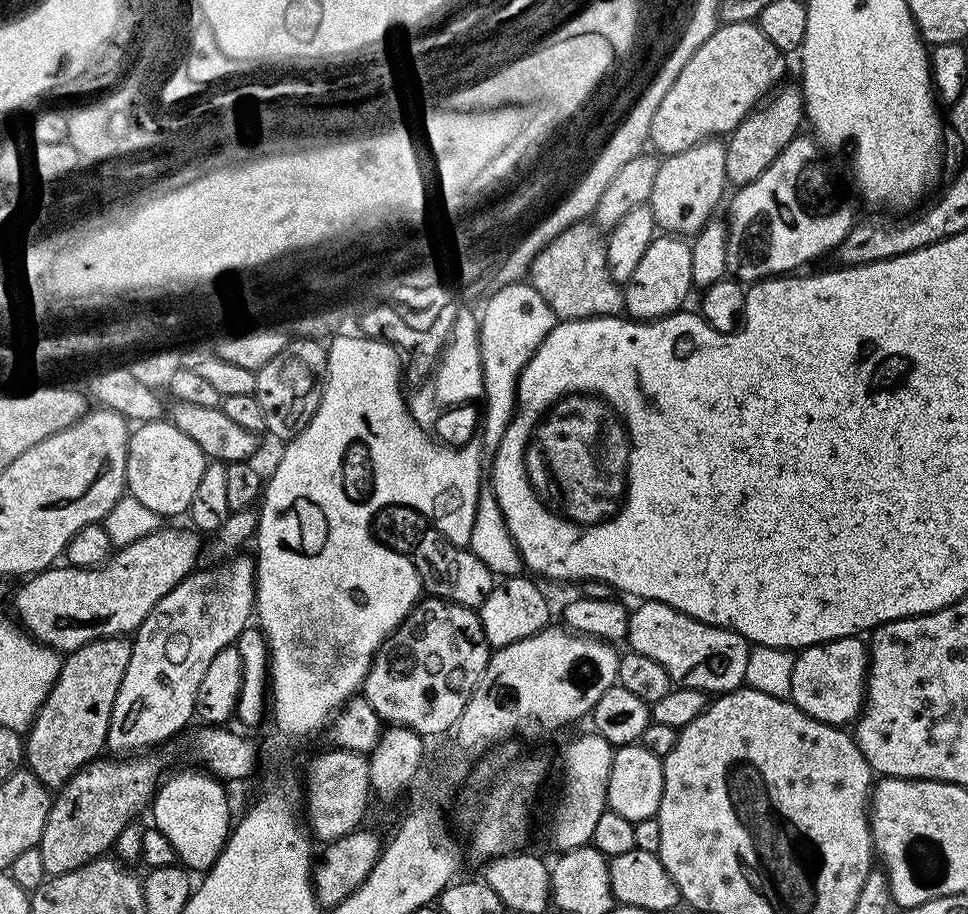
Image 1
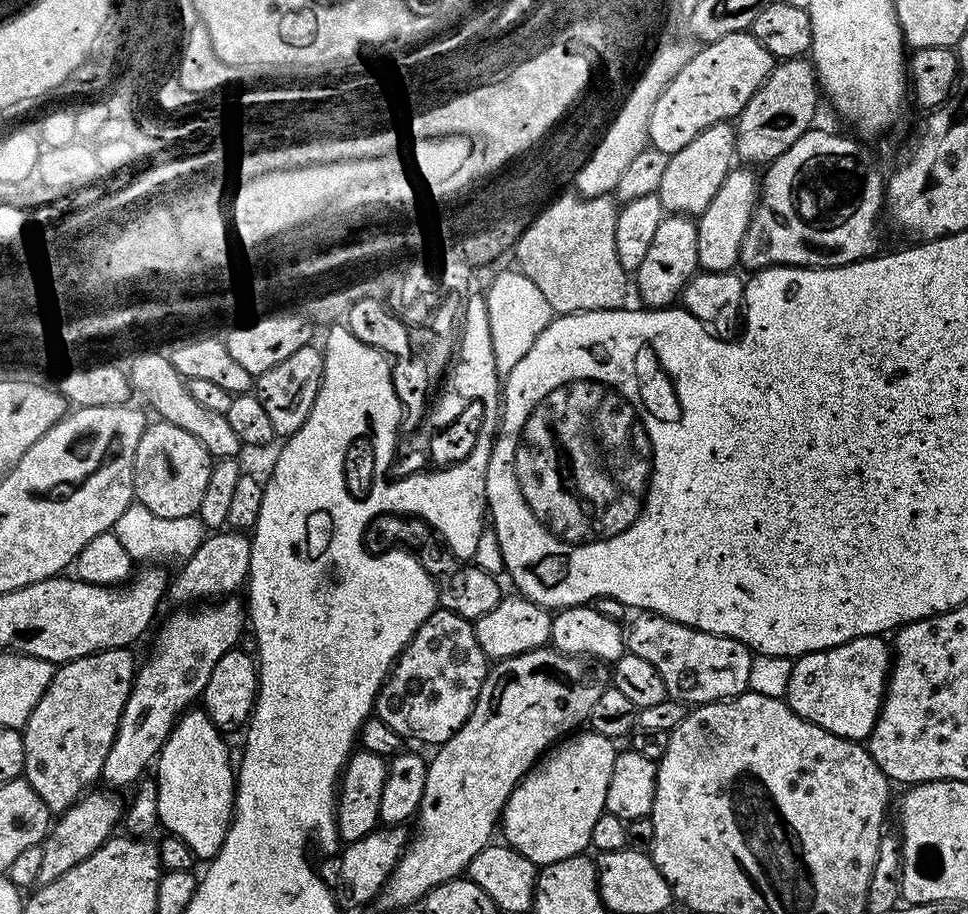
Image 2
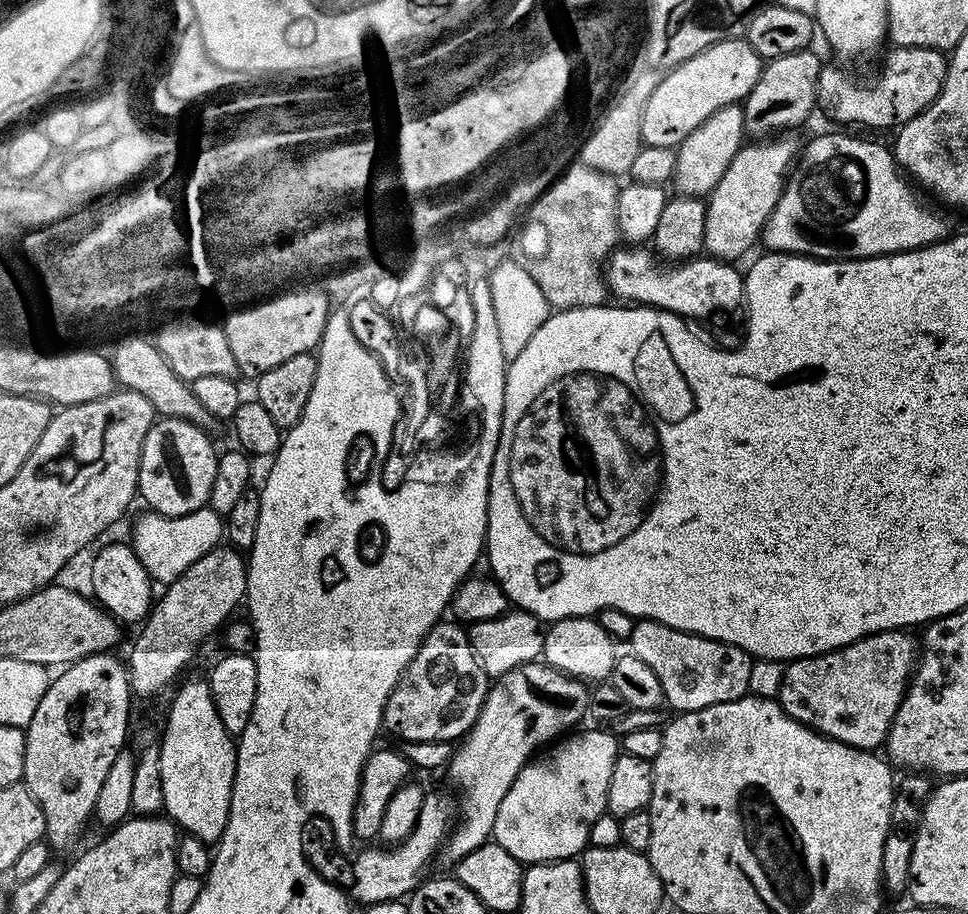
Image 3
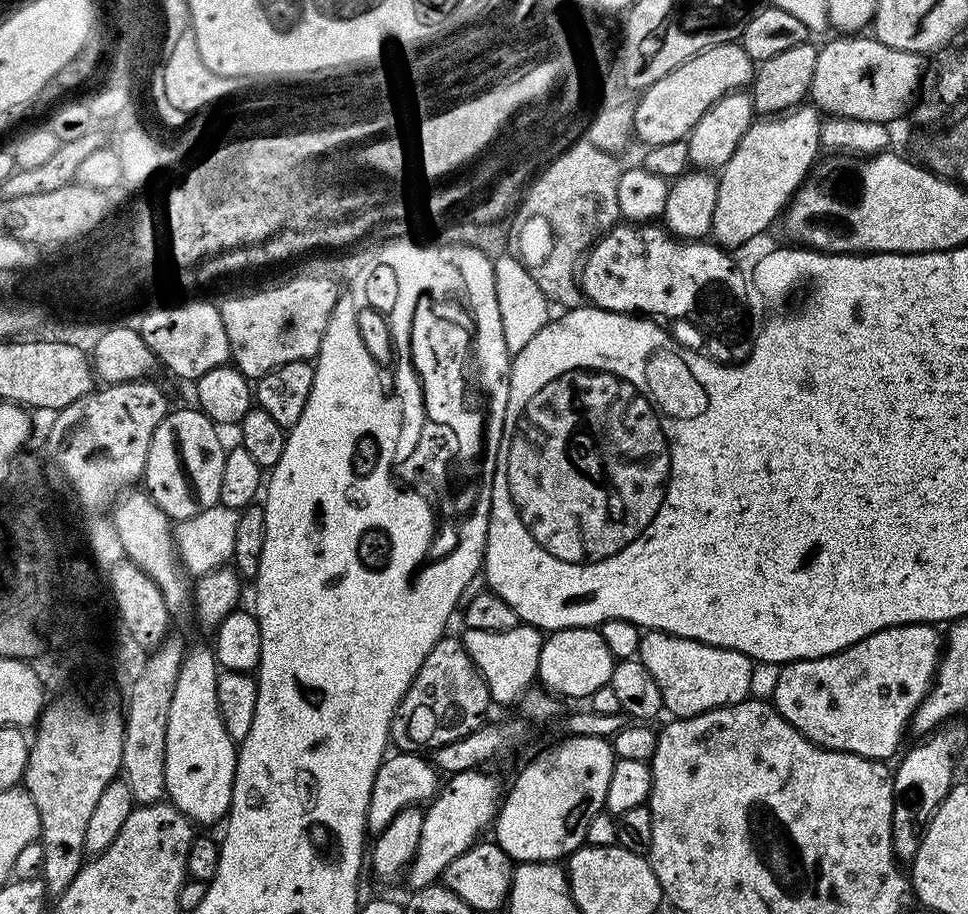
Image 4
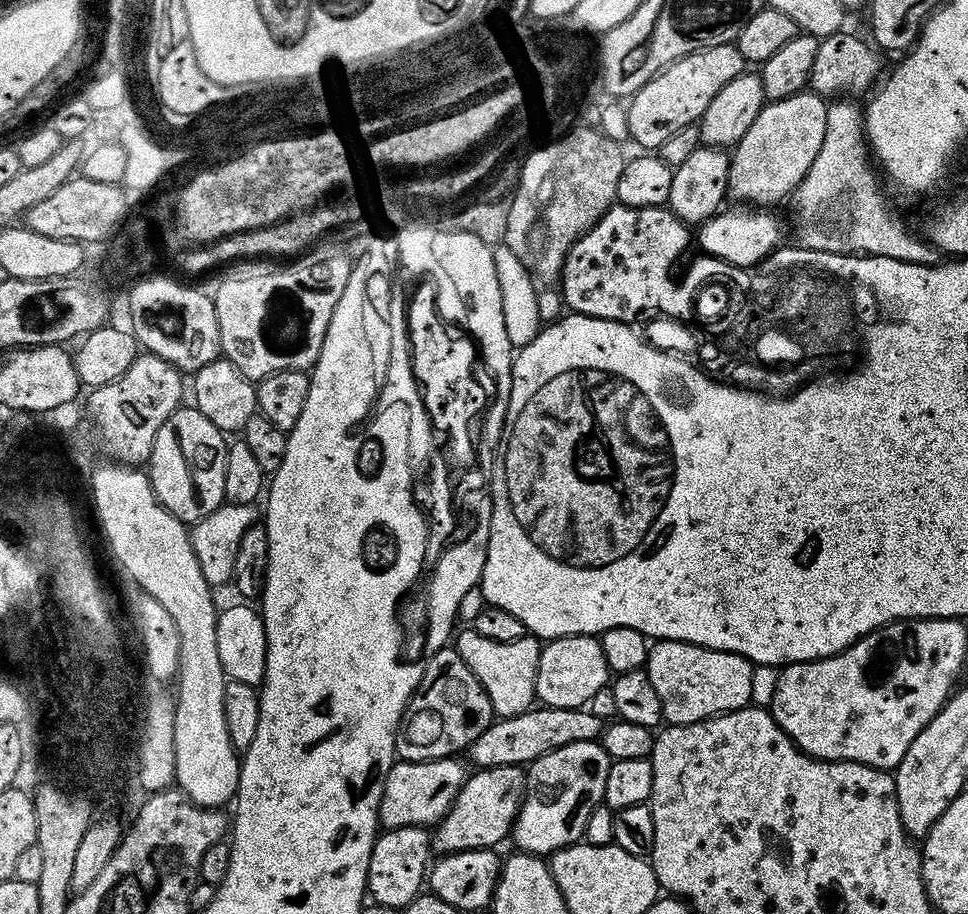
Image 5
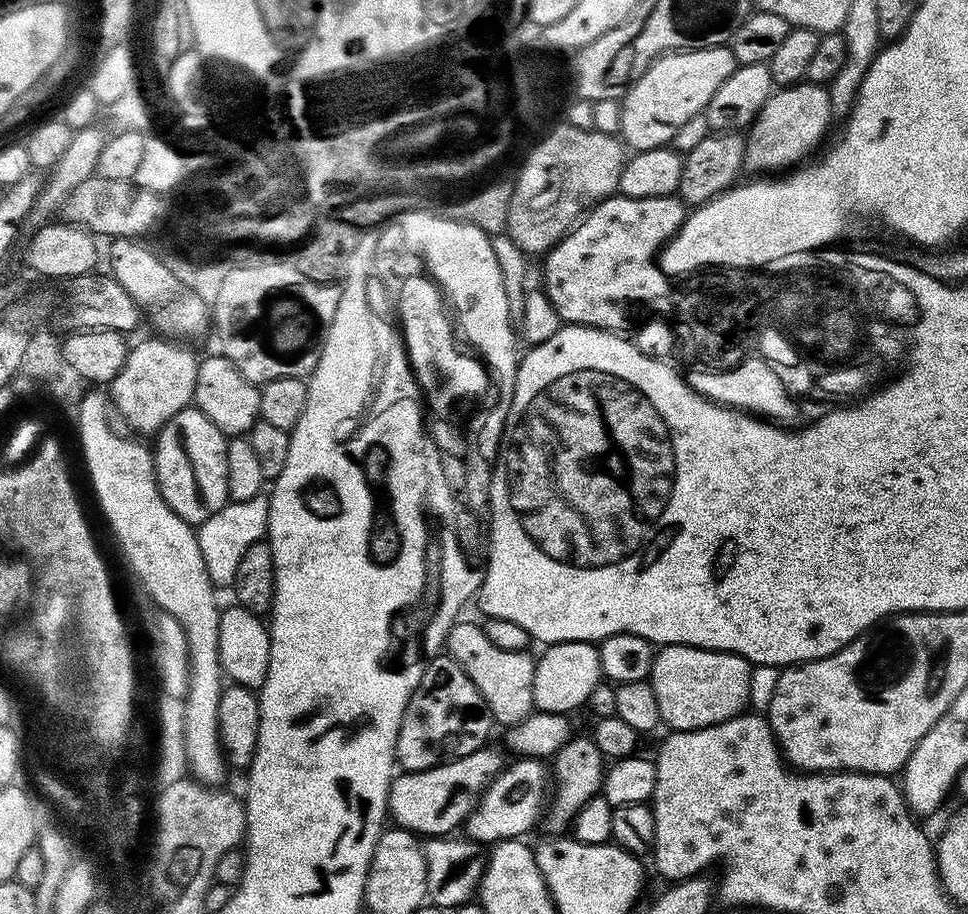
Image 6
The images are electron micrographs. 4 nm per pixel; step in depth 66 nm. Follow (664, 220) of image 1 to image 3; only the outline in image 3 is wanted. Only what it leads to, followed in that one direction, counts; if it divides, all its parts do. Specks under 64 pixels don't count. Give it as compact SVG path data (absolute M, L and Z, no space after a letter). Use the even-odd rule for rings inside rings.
M731 104L710 114L710 118L676 148L676 169L671 178L671 183L676 184L675 191L682 196L707 197L745 144L744 109L740 104Z

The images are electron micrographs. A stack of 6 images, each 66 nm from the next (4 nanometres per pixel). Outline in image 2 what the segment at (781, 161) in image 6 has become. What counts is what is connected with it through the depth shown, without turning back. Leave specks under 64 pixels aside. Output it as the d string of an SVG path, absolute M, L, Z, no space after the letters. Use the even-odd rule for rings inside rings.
M744 166L733 167L723 179L722 186L711 199L710 205L697 217L698 260L700 268L706 272L733 271L740 259L741 242L750 227L753 210L759 199L759 181Z

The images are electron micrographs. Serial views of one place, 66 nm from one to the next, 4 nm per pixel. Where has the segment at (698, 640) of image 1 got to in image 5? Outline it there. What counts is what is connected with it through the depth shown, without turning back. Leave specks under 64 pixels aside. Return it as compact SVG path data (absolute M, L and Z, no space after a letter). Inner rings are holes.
M656 640L648 649L646 671L662 702L664 720L668 724L693 724L749 707L753 667L752 661L733 652L703 648L681 640Z

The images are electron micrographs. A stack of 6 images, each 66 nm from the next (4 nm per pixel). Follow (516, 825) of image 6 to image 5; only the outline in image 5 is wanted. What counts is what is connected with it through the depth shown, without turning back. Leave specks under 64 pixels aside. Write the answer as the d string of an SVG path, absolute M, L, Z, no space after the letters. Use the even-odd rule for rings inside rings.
M502 765L473 771L460 787L460 793L444 819L434 828L434 848L437 853L465 852L479 848L495 849L509 839L526 791L526 772L523 767Z

